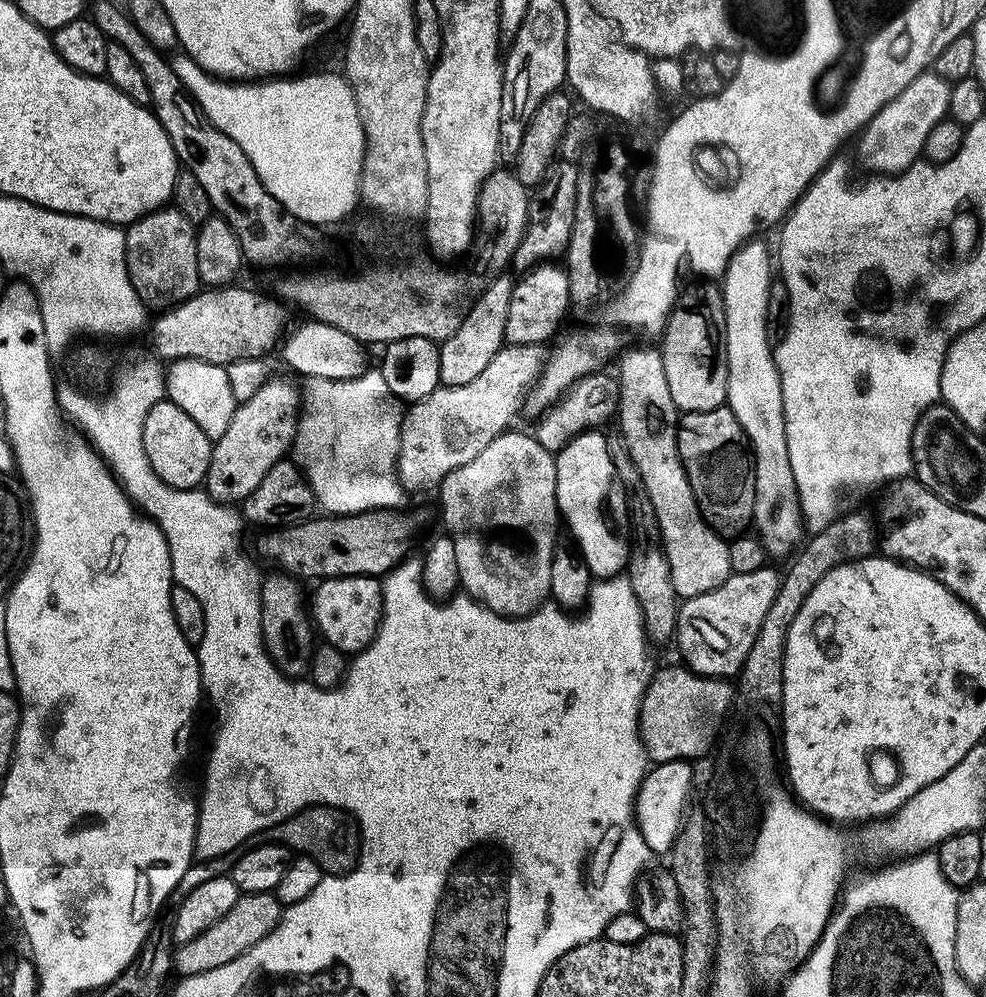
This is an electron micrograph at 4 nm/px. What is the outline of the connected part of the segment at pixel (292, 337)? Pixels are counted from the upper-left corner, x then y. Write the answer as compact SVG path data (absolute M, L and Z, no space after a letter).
M304 318L301 324L294 324L287 329L278 351L280 350L281 358L290 367L302 372L304 377L318 380L349 380L360 377L367 371L365 345L353 335L346 334L336 326L311 318Z

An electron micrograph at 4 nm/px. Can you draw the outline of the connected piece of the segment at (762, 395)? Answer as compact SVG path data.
M753 238L728 260L728 268L722 277L724 293L724 313L726 314L726 350L728 351L728 399L726 407L746 430L746 438L752 447L752 460L756 464L756 493L754 494L755 531L765 548L773 557L780 556L792 548L792 543L805 531L804 513L800 510L800 495L794 482L794 470L790 470L790 452L786 450L786 422L782 410L782 386L776 369L773 345L768 345L768 299L770 286L774 279L774 260L768 257L768 248Z

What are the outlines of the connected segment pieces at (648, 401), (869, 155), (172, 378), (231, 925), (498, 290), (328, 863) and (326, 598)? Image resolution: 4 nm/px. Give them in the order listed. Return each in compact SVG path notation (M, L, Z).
M655 347L632 348L621 358L618 371L619 418L618 430L638 466L638 472L642 474L642 482L646 482L646 492L654 502L677 597L687 598L714 590L733 573L728 540L705 522L684 464L680 461L676 445L678 413L666 386L662 358Z
M925 70L902 94L898 94L859 133L860 160L872 174L899 174L921 159L926 134L949 115L952 84L939 76L935 70Z
M182 358L171 361L163 373L164 387L167 399L172 400L194 422L198 422L202 434L209 436L213 442L226 434L226 426L230 426L230 418L234 418L234 410L237 400L234 398L234 390L230 390L230 378L225 365L202 362L198 358Z
M246 892L241 894L238 902L234 902L230 914L222 914L222 918L218 918L218 922L214 922L210 930L202 930L198 938L179 945L175 949L175 971L180 972L181 977L186 977L202 974L202 970L214 970L214 966L226 966L226 962L238 958L238 954L262 942L262 938L266 938L266 934L270 934L270 930L274 930L274 926L280 921L281 911L282 905L273 893Z
M501 274L490 281L480 296L473 300L466 318L462 318L462 324L439 345L438 370L441 385L462 386L462 382L478 378L478 374L486 370L490 358L494 358L494 354L498 354L498 350L504 347L504 327L513 283L513 277L508 274Z
M314 804L295 812L288 820L275 825L274 830L264 828L253 836L256 844L271 843L274 839L293 853L314 858L325 874L351 872L360 858L360 828L347 812L327 804Z
M330 576L319 581L316 593L310 596L310 615L317 633L322 640L336 647L339 652L355 654L364 651L376 637L380 619L384 613L384 585L374 576Z

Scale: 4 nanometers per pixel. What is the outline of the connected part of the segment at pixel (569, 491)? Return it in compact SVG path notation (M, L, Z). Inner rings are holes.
M603 431L579 432L556 456L556 507L559 515L568 523L571 539L580 549L580 556L586 558L586 566L593 577L607 578L625 571L628 563L629 533L626 531L626 501L624 489L616 478L614 462L610 460L608 437Z

